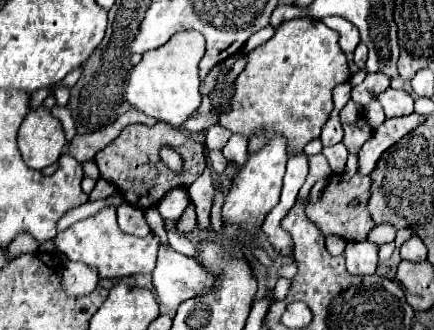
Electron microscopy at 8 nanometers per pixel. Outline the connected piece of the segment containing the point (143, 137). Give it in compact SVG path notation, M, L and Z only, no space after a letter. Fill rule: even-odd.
M159 121L153 127L147 125L127 125L119 137L113 139L105 149L101 149L95 155L95 163L101 171L101 177L111 181L123 195L123 199L135 207L155 207L159 199L169 193L171 189L187 189L205 169L205 147L189 137L185 137L179 129L173 125L167 125ZM163 145L169 145L173 151L177 151L183 159L183 169L179 173L167 169L167 165L159 157L159 149Z

